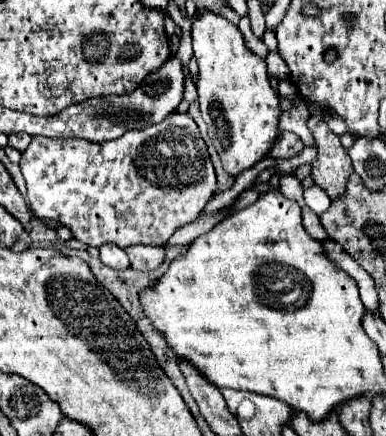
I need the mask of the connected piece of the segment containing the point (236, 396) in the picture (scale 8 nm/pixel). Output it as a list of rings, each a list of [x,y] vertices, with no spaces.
[[[231,391],[231,393],[223,393],[223,397],[225,397],[225,401],[227,401],[229,411],[231,411],[233,415],[237,415],[237,405],[239,405],[243,399],[247,399],[247,393],[235,393],[235,391]]]

